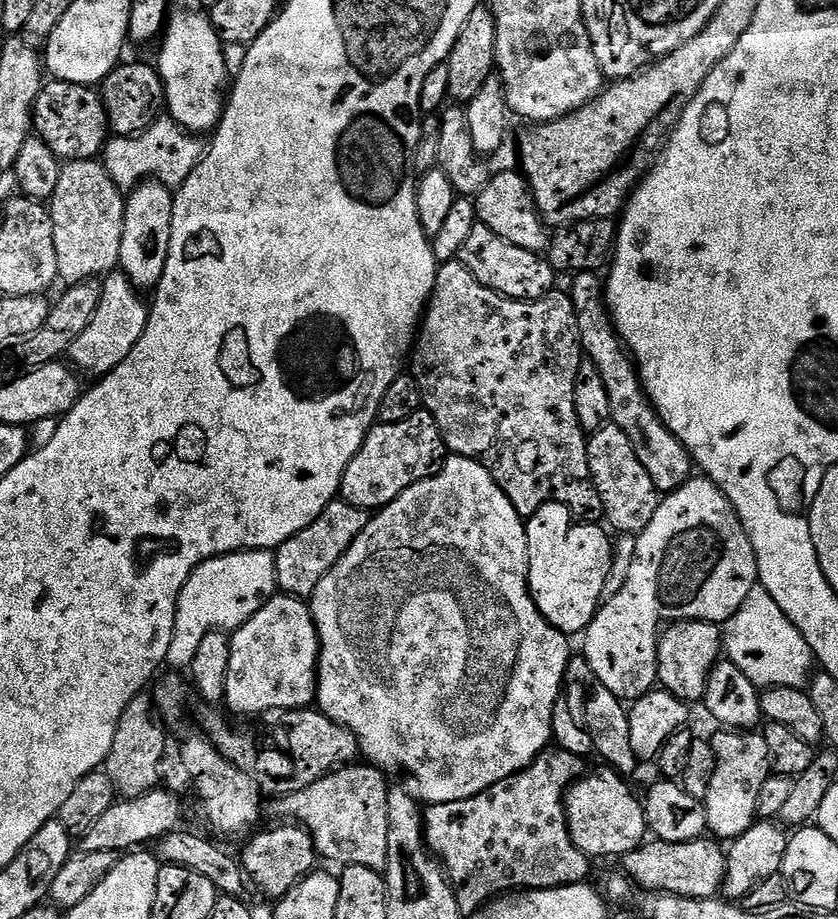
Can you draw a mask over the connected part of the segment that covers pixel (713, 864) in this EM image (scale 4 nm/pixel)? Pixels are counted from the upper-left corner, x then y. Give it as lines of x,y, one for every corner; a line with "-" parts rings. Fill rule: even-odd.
712,838
691,840
685,844
668,844
665,840
653,839
623,857
622,872
635,887
637,884
638,887
645,888
648,894
710,900
723,889
727,861
725,849

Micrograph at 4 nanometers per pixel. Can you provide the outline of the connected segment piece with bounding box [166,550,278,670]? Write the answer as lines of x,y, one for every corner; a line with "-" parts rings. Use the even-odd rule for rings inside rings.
271,551
231,552
202,562
190,574
186,586
176,597
176,621
166,661
167,667
172,667
169,668
172,670
187,669
194,662
199,643
209,633
242,627
277,592
276,558

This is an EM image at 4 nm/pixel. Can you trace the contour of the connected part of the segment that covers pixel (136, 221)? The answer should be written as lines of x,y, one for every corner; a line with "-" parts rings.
144,182
131,189
124,201
124,233
119,267
132,279
137,289
151,289
159,284
164,273
170,230
172,229
173,189
159,182

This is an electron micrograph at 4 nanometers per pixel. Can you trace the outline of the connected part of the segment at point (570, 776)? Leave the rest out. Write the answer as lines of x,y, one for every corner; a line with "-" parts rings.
548,750
541,752
530,767
523,768
518,774
514,774
494,786
490,786
482,794
478,794
474,798
466,798
458,802
446,802
445,804
427,805
426,811
423,813
426,843
433,853
439,854
442,857
443,867
450,873
451,879
454,881
457,889
465,888
468,892
476,892
480,888
481,898
484,899
484,902
488,902
493,899
493,896
508,894
513,890
565,888
568,884
583,884
589,879
588,864
590,864
590,857
574,843
568,833
568,813
564,811
564,798
568,789
571,788
581,776
585,775
585,761
579,756
557,756
558,758
553,758
550,753
551,751

